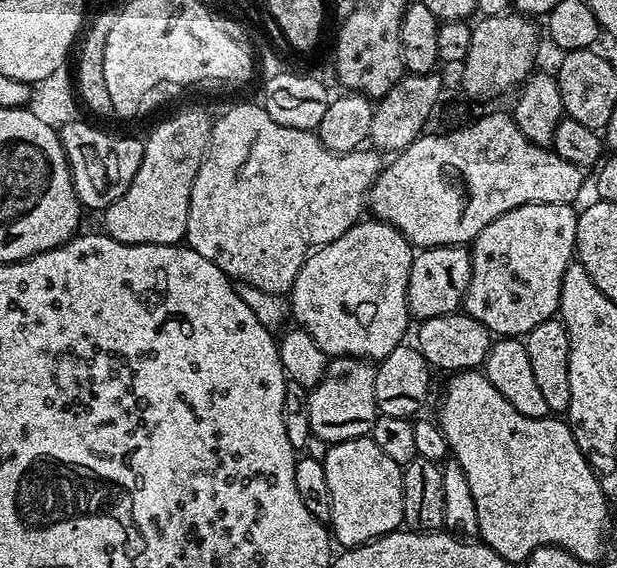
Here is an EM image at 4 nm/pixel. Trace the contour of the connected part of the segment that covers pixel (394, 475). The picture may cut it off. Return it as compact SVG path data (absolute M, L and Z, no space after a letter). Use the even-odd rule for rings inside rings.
M353 439L352 441L340 441L331 443L327 449L327 455L322 460L324 474L328 476L328 493L332 493L332 513L328 523L332 528L332 535L343 544L343 548L359 547L361 543L370 543L379 539L381 535L387 535L399 530L403 526L402 518L402 473L403 468L392 457L386 456L373 439Z

